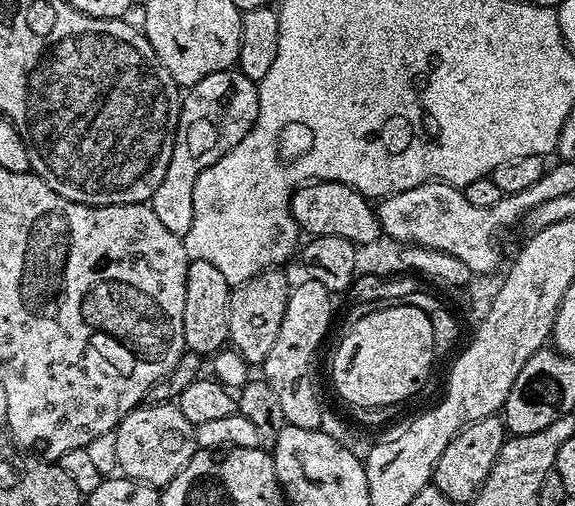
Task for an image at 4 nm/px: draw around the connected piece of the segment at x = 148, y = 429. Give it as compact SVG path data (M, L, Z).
M143 403L132 409L114 429L117 471L125 479L163 489L188 466L196 451L194 425L180 414L177 403Z

